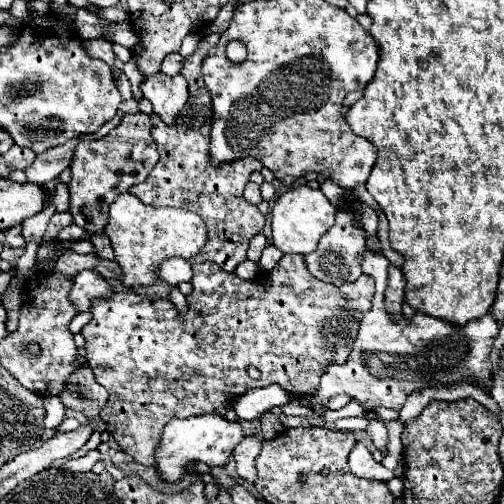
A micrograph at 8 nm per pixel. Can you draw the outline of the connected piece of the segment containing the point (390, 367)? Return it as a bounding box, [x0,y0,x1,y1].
[302,248,498,412]

